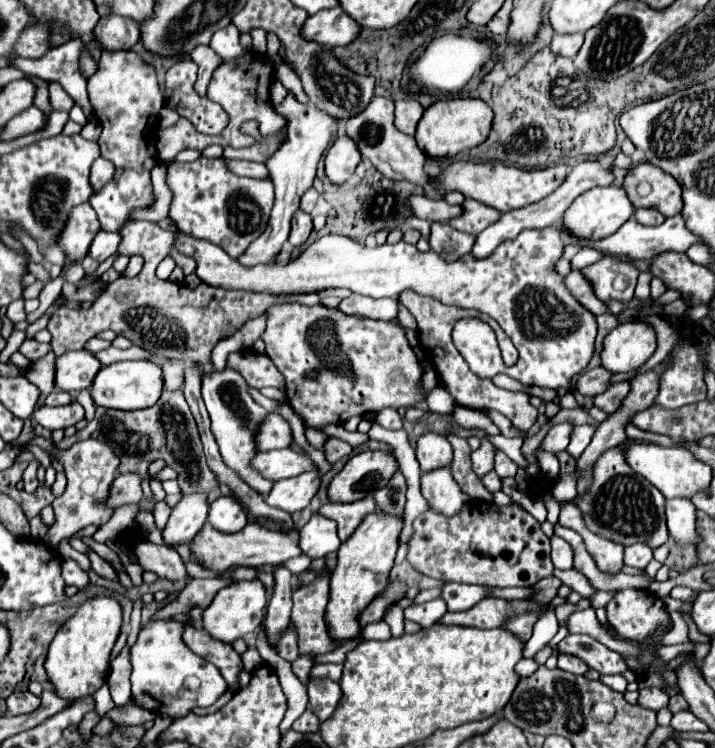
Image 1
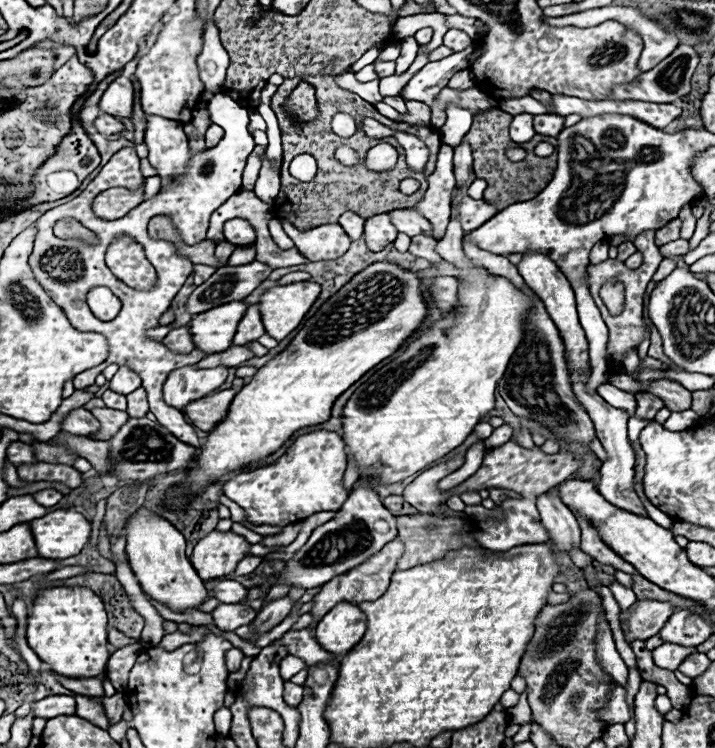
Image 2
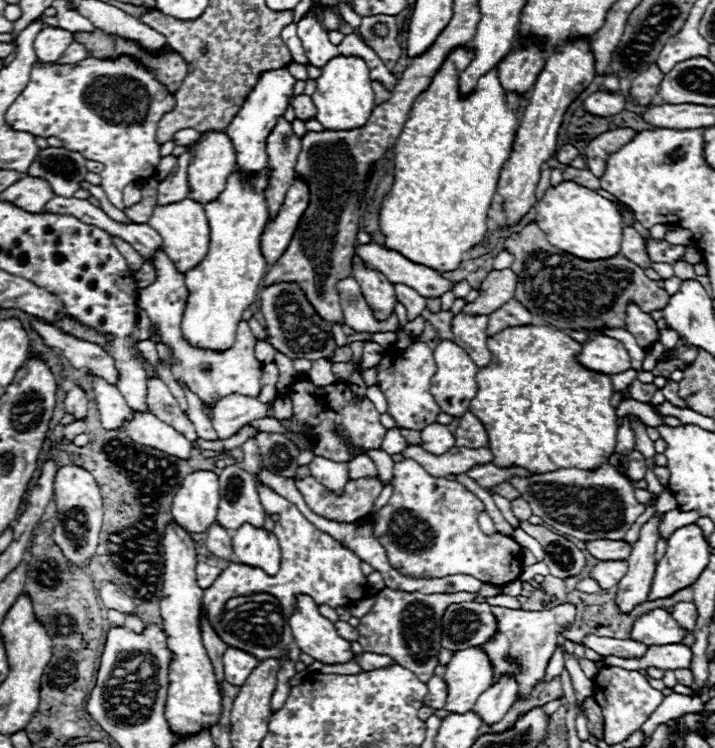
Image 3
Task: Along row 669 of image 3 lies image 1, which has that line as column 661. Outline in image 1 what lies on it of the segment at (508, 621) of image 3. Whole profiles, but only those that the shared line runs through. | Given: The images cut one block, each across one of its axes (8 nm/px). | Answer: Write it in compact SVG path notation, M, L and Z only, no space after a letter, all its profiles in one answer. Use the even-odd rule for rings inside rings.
M618 446L610 448L598 458L594 466L594 482L588 494L582 500L578 500L578 506L584 514L586 526L594 534L618 542L622 546L644 542L650 548L658 548L670 538L666 528L664 502L666 498L654 484L650 484L648 480L644 480L644 476L628 468L628 462L624 460L624 448Z

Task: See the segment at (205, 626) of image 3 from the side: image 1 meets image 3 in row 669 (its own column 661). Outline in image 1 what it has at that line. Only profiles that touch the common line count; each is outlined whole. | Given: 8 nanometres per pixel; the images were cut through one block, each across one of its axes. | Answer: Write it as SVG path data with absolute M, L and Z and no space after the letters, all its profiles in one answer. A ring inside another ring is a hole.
M640 208L640 210L636 210L636 220L646 226L656 226L656 224L662 224L664 216L654 208Z

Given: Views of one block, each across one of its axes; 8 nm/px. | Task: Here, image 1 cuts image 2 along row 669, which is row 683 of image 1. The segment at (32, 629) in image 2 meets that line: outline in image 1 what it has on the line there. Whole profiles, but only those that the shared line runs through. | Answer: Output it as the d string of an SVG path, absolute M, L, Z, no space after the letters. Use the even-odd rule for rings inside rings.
M94 598L84 602L78 612L58 630L44 664L48 680L54 684L54 692L58 696L64 696L64 700L78 700L82 696L90 696L106 682L110 654L120 634L120 626L122 612L118 602L112 598Z

